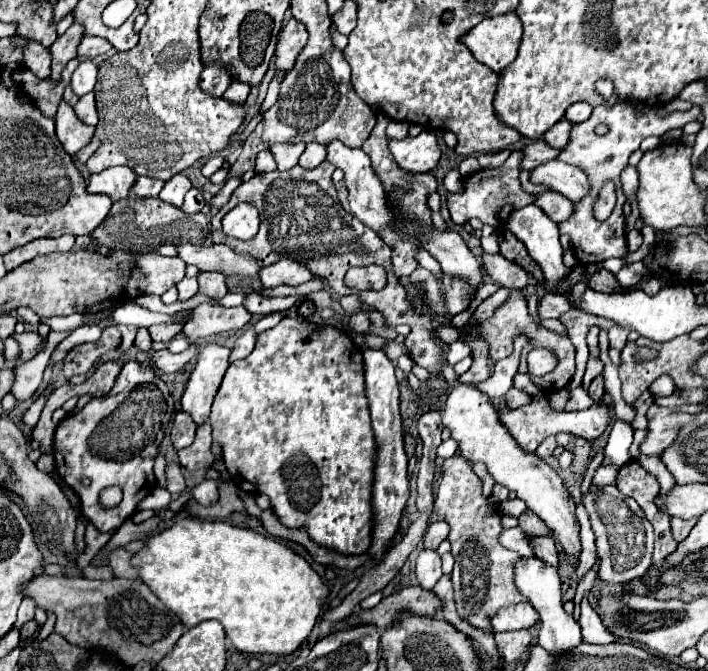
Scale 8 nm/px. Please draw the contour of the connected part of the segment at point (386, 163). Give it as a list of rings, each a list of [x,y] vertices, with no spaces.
[[[377,112],[377,124],[361,148],[371,158],[371,166],[375,170],[375,174],[381,178],[381,184],[385,186],[385,194],[389,194],[389,202],[393,202],[395,216],[403,216],[404,220],[419,221],[421,231],[430,231],[433,223],[431,210],[427,206],[427,196],[431,192],[437,192],[437,178],[433,172],[429,172],[429,174],[405,174],[405,170],[401,170],[397,166],[397,162],[393,160],[393,156],[387,148],[387,136],[385,136],[387,124],[389,124],[389,118],[385,118],[385,114]]]

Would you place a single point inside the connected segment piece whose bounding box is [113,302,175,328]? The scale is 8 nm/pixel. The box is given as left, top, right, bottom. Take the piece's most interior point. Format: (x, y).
(130, 313)

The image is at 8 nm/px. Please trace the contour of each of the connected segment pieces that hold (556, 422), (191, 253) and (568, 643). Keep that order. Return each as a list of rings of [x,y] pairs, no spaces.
[[[535,398],[529,408],[507,408],[507,406],[497,406],[497,412],[499,412],[499,418],[501,418],[501,424],[505,424],[505,428],[509,430],[509,434],[515,438],[515,442],[525,450],[525,452],[535,452],[537,446],[547,438],[547,436],[553,436],[553,434],[559,434],[559,432],[567,432],[567,434],[573,434],[573,436],[581,436],[585,440],[595,440],[599,438],[607,426],[611,424],[611,412],[609,412],[609,406],[601,406],[601,404],[593,404],[591,408],[587,410],[581,410],[581,412],[555,412],[549,402],[545,398]]]
[[[185,244],[179,246],[177,250],[183,262],[193,264],[203,272],[221,272],[225,276],[253,278],[261,270],[255,258],[249,258],[249,254],[237,254],[227,244],[213,244],[213,246]]]
[[[529,556],[529,558],[521,558],[515,566],[515,584],[519,588],[521,594],[525,594],[531,602],[531,606],[539,612],[541,618],[541,630],[539,630],[539,638],[537,644],[547,650],[549,654],[557,654],[557,652],[565,652],[565,650],[573,650],[573,646],[579,646],[583,642],[581,636],[581,626],[579,622],[567,614],[563,610],[563,602],[561,602],[561,584],[559,584],[559,574],[557,568],[541,562],[537,556]]]

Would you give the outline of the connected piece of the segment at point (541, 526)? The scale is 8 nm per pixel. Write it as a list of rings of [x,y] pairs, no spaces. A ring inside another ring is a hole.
[[[527,510],[525,514],[519,516],[519,526],[529,534],[529,536],[549,536],[551,530],[547,528],[547,524],[537,516],[533,514],[531,510]]]

